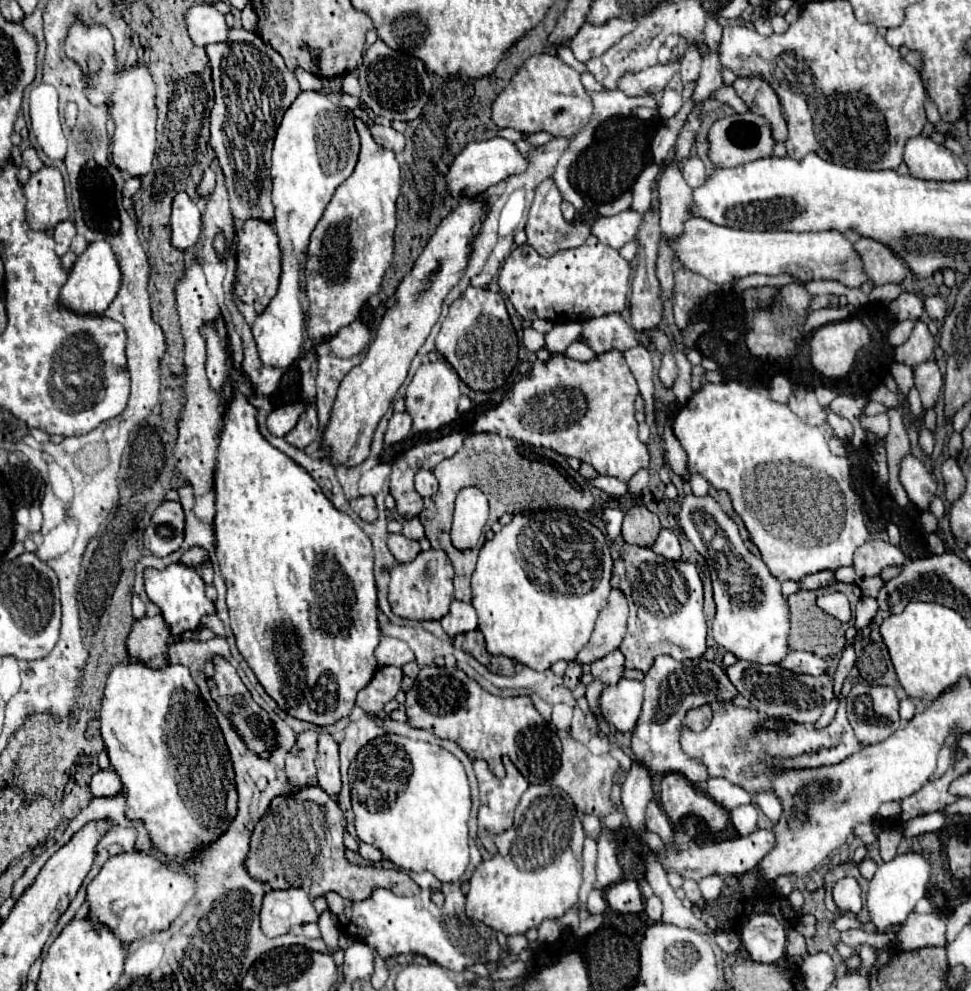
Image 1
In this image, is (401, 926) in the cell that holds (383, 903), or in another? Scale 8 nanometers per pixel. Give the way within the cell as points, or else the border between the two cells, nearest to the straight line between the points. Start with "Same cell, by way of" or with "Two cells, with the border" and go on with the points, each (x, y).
Same cell, by way of (398, 911)

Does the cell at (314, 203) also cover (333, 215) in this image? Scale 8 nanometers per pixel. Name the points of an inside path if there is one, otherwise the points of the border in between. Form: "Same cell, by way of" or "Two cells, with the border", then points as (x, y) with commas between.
Two cells, with the border (312, 235), (318, 220), (324, 215), (324, 210), (328, 207), (336, 188), (340, 187)

